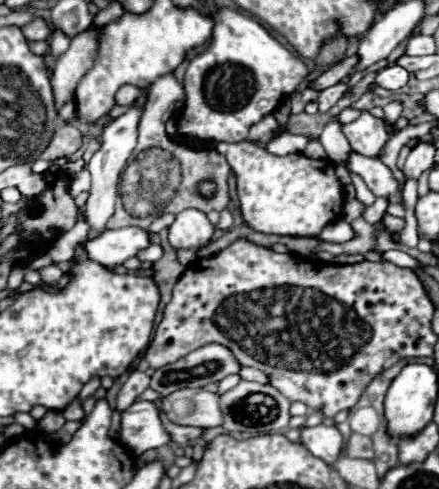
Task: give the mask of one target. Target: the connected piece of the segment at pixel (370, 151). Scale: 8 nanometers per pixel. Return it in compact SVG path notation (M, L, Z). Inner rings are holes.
M362 111L360 117L348 125L342 125L342 133L350 141L350 147L356 153L378 157L380 149L388 141L385 123L374 117L370 111Z

